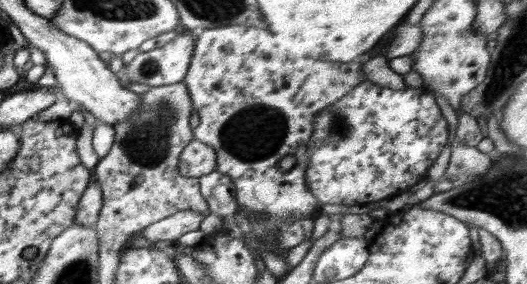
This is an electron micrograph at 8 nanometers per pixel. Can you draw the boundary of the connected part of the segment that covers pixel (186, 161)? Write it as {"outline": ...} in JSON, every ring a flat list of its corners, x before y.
{"outline":[[192,139,180,153,178,170,180,176,190,178,216,171,216,151,202,141]]}

